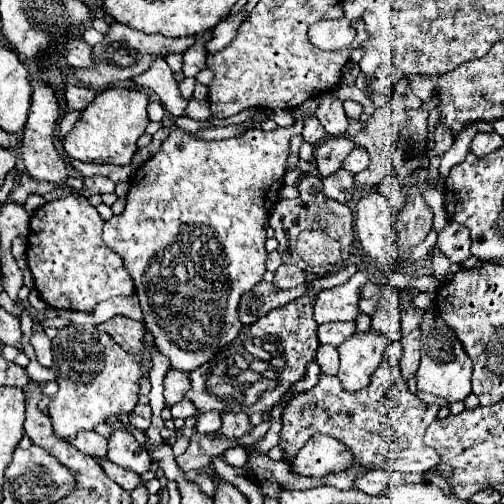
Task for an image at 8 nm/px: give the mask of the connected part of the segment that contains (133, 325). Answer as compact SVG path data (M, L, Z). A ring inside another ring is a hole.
M113 317L107 323L97 325L101 331L109 333L125 351L141 353L141 373L149 377L153 369L153 353L145 345L145 325L141 321L133 321L129 317Z

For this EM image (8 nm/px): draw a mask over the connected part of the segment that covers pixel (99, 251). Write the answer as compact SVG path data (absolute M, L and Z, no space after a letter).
M67 193L59 199L47 201L41 205L31 221L29 221L31 233L27 237L27 265L31 269L35 289L43 297L43 301L55 309L67 309L67 311L79 311L79 313L93 313L93 309L103 301L103 299L115 299L119 295L133 295L133 279L123 267L123 259L113 253L101 239L101 227L103 219L99 217L97 209L87 203L83 195Z

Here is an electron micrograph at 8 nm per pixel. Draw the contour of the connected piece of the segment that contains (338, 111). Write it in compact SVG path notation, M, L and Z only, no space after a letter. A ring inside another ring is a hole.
M325 93L319 99L321 99L321 105L317 109L317 119L321 121L321 125L325 127L325 131L331 137L343 135L349 125L345 111L343 111L343 103L339 99L335 99L331 93Z

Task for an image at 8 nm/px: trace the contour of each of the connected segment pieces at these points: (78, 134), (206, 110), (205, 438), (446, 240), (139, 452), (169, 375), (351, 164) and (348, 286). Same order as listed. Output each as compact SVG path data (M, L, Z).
M109 87L99 91L97 97L83 109L83 117L75 127L65 135L63 149L69 157L79 161L93 163L111 163L111 165L129 165L135 151L137 139L145 133L149 125L147 117L147 93L127 87Z
M192 99L189 101L186 113L187 117L195 119L196 121L205 121L212 116L209 103L197 99Z
M221 413L223 425L215 433L195 431L191 443L183 455L177 457L177 465L187 473L209 465L215 457L221 457L227 449L237 447L239 441L253 429L247 413Z
M449 221L447 227L443 229L443 233L439 233L437 237L437 247L441 249L441 253L451 261L461 265L465 259L471 257L471 239L469 239L469 229Z
M115 431L109 437L109 461L123 469L131 469L135 473L145 473L151 467L151 457L149 453L137 445L135 437L127 431Z
M169 369L165 373L165 405L167 407L181 401L187 389L189 389L189 373L181 373L177 369Z
M355 147L355 149L347 155L347 159L343 161L343 169L349 171L351 175L361 173L367 165L369 165L369 155L367 155L367 151L365 151L363 147Z
M365 269L355 273L345 285L337 285L337 289L325 289L319 293L315 301L315 319L317 323L327 321L349 321L359 315L357 303L361 299L361 287L369 283L369 277L375 275L375 269Z

